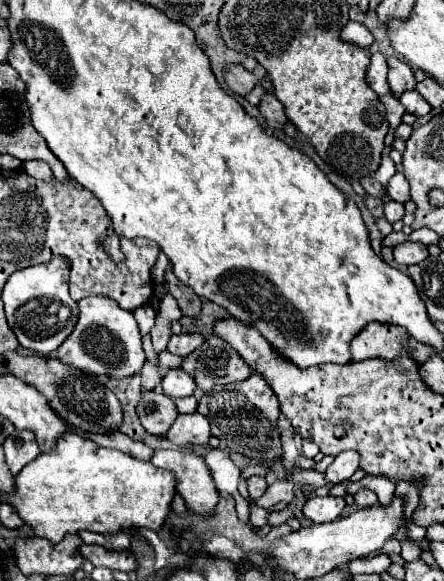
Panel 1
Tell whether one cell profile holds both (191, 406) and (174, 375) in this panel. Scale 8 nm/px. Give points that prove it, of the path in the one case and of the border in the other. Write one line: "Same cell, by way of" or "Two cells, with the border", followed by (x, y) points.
Two cells, with the border (174, 399), (181, 399), (187, 396), (192, 396), (194, 393), (197, 392)

